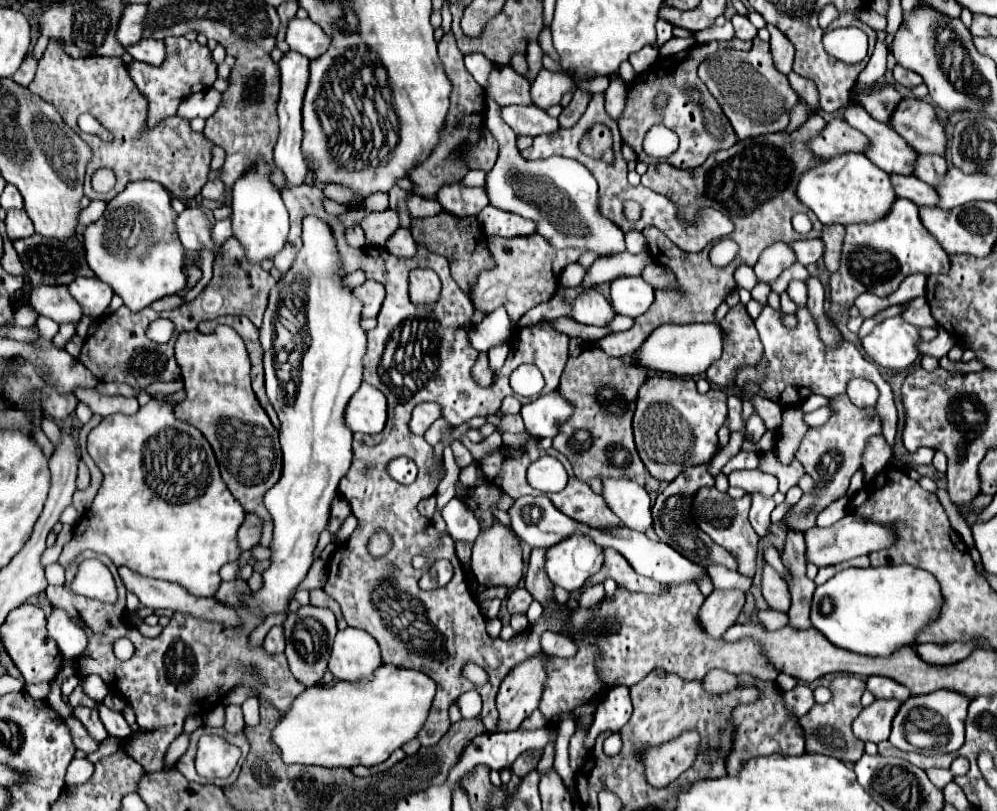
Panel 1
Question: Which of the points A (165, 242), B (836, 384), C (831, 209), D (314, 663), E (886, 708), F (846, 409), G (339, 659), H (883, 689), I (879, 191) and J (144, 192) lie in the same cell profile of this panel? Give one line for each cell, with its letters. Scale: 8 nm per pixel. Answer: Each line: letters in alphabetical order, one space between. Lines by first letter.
A J
B
C I
D
E
F
G
H

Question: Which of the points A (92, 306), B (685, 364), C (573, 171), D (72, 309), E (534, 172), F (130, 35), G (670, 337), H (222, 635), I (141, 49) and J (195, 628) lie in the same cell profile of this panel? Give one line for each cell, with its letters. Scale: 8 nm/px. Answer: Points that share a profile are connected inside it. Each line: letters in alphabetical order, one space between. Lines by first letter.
A
B G
C E
D
F
H J
I

